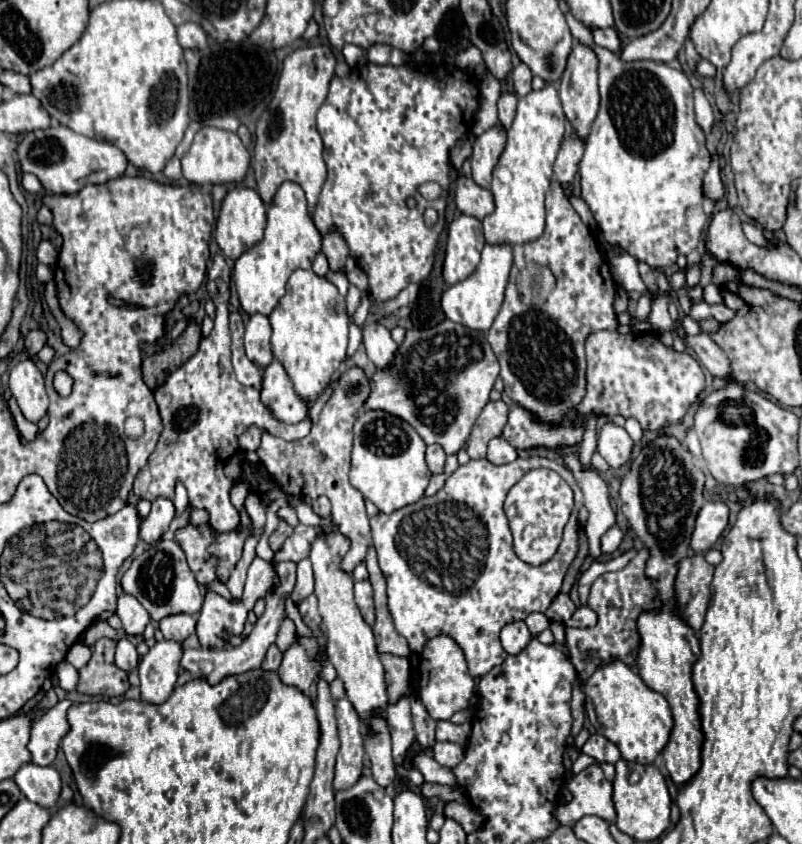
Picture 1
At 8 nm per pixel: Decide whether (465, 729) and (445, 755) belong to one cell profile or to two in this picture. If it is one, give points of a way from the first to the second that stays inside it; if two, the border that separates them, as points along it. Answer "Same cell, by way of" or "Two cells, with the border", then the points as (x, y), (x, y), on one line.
Two cells, with the border (436, 741), (454, 742), (455, 744), (459, 744), (459, 746), (465, 748)

